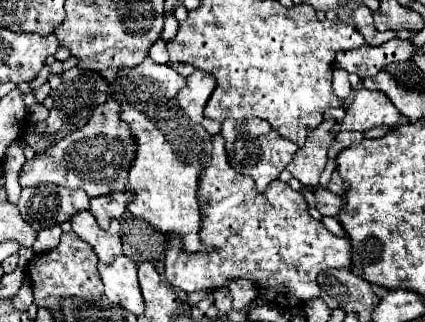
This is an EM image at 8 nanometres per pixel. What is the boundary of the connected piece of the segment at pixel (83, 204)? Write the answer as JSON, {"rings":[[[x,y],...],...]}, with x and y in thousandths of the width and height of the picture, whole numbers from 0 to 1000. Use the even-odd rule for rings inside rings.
{"rings":[[[87,575],[49,593],[45,649],[54,680],[82,711],[125,705],[162,686],[181,655],[209,649],[209,606],[195,587],[158,587],[139,575]]]}

